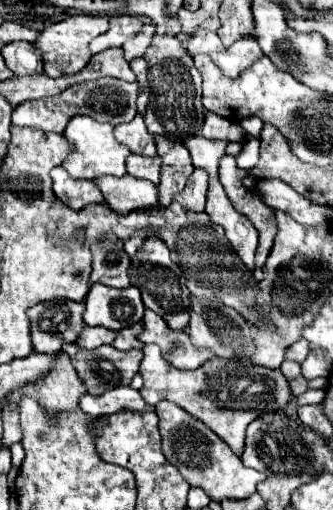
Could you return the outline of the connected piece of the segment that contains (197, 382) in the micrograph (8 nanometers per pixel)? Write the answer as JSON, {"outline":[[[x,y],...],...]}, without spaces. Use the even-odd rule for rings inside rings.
{"outline":[[[153,344],[145,346],[145,356],[139,366],[139,374],[143,376],[145,384],[141,388],[141,396],[147,404],[155,406],[161,400],[175,402],[201,422],[205,422],[223,442],[229,444],[229,448],[239,456],[243,454],[245,446],[245,430],[249,422],[257,420],[265,412],[277,412],[285,410],[291,398],[289,382],[281,374],[281,370],[269,370],[257,364],[251,364],[249,360],[227,360],[227,358],[211,358],[197,370],[179,370],[173,364],[165,362],[161,356],[161,350]],[[241,378],[255,380],[245,390],[239,390],[237,384]]]}

